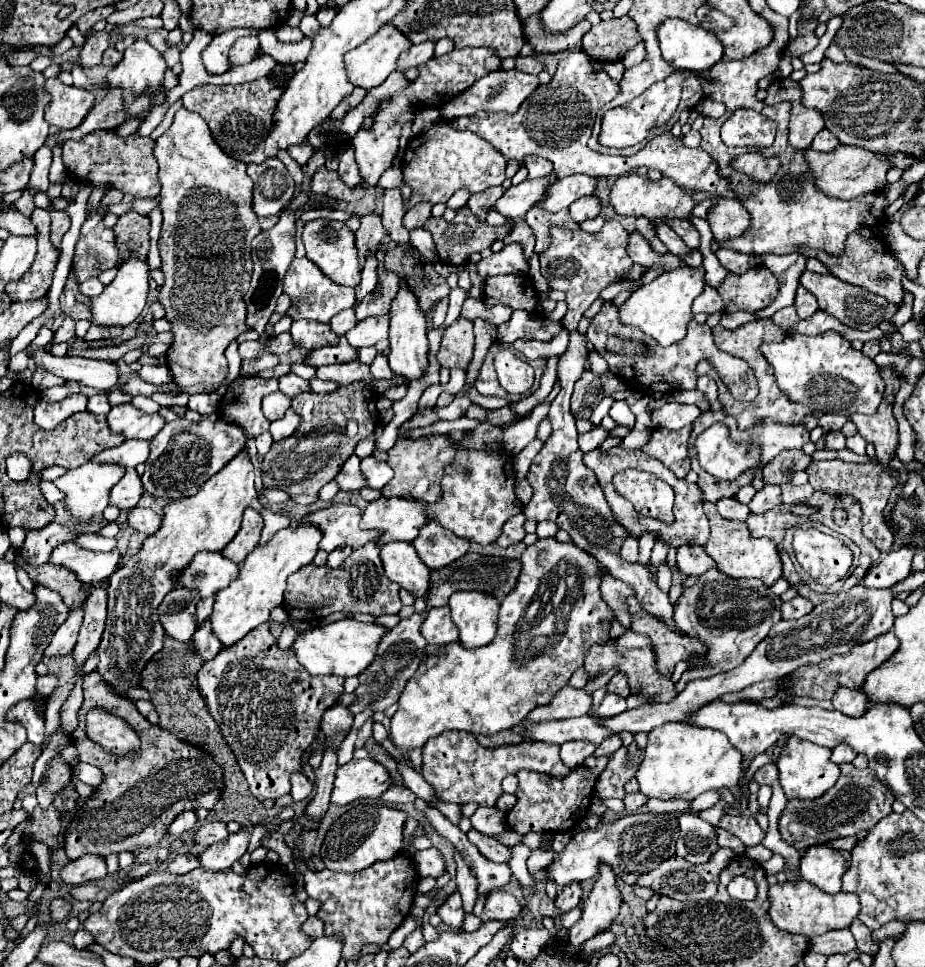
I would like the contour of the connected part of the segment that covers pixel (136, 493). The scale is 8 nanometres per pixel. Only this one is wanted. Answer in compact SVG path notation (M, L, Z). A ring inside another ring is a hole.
M128 468L124 478L112 488L110 504L130 510L140 502L142 494L144 494L144 486L142 486L142 480L140 480L138 472L134 468Z

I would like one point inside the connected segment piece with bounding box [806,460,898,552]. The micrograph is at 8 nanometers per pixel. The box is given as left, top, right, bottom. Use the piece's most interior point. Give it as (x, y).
(870, 484)

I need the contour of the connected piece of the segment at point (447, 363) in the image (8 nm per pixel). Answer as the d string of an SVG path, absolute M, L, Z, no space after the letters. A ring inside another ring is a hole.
M458 318L446 332L436 354L436 360L444 368L468 368L474 352L474 332L472 322Z

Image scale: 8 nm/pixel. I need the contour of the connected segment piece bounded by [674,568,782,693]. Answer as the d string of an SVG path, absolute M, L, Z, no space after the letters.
M710 568L700 574L698 582L692 588L684 588L678 600L674 602L674 622L680 632L700 638L710 648L708 666L686 671L682 680L676 684L677 692L684 690L687 683L694 678L710 678L740 666L752 654L752 650L766 638L772 624L782 620L780 604L780 596L772 594L770 586L766 586L758 578L736 580L716 568Z

